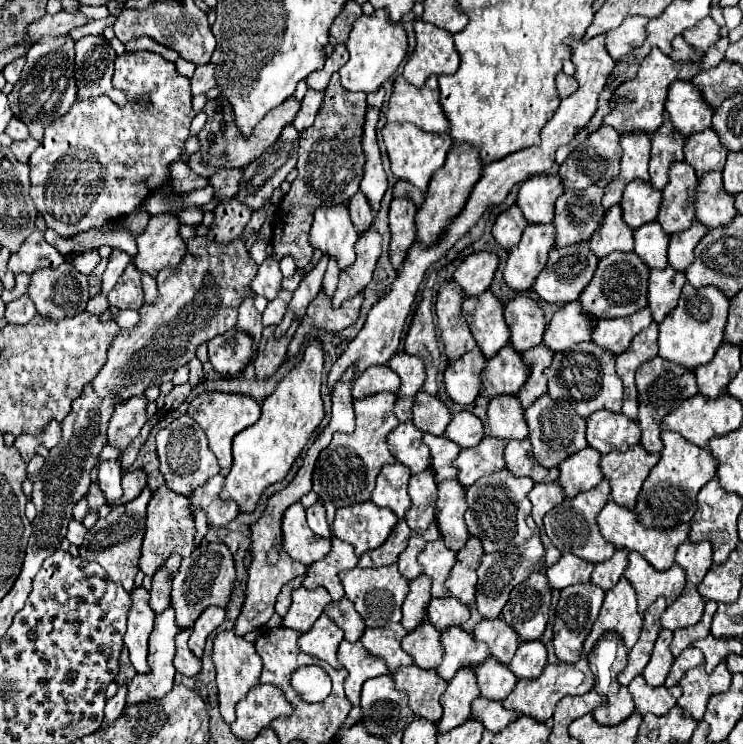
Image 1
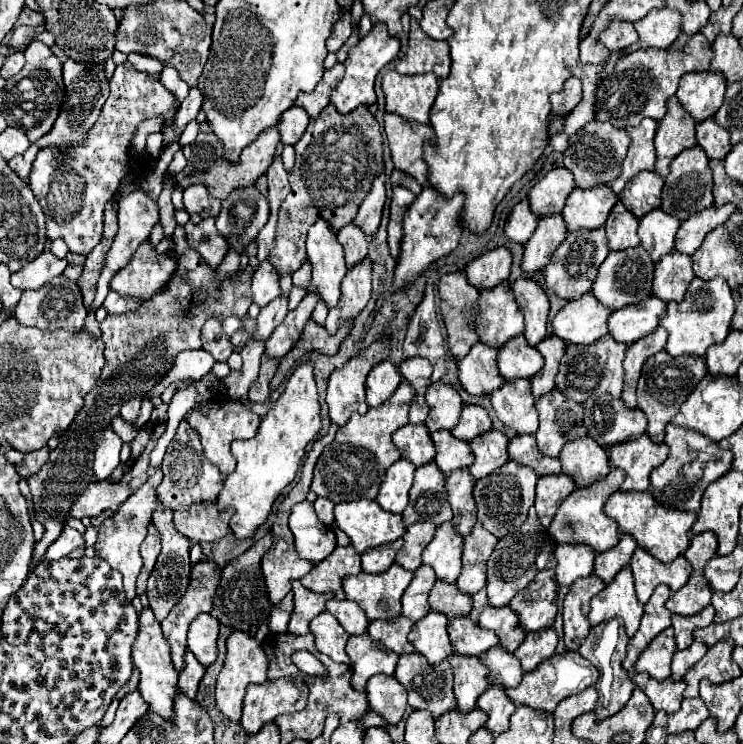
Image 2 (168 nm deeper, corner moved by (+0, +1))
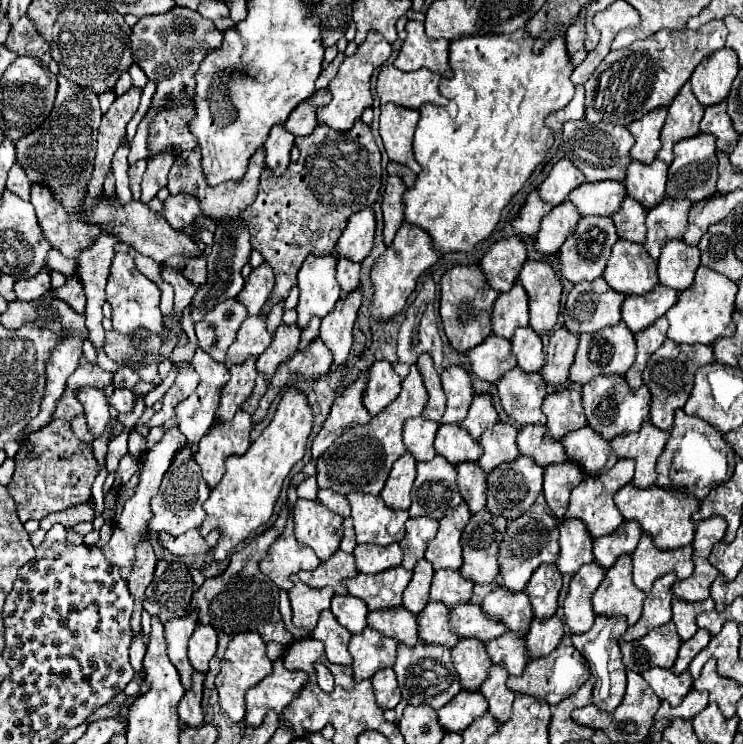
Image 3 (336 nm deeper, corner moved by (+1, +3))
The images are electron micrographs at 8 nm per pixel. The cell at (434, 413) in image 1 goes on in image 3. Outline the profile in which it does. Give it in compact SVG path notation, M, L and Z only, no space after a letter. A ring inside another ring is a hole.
M450 366L440 374L440 378L442 378L444 394L446 394L446 410L438 424L462 422L472 402L472 396L474 396L470 376L464 368Z

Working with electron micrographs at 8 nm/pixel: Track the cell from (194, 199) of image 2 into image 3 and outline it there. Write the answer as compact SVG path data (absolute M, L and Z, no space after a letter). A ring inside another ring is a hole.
M176 194L176 196L170 196L166 202L164 202L164 212L162 216L168 220L168 224L174 228L174 230L182 230L186 228L188 224L194 222L196 216L202 214L202 208L200 208L200 202L196 196L192 194Z

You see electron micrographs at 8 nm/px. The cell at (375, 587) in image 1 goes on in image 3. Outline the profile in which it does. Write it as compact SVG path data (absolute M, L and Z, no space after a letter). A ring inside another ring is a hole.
M396 566L384 570L380 574L358 574L354 578L344 580L350 596L356 596L366 602L368 610L384 610L396 608L402 604L402 592L408 586L412 572Z

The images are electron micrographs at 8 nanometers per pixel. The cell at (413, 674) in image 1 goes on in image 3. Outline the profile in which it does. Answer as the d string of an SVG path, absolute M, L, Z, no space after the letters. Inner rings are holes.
M418 642L414 648L408 648L408 646L400 644L394 672L396 672L398 684L400 684L402 698L412 706L426 704L434 710L440 710L462 690L458 672L450 660L450 650L442 648L442 646L430 646L430 644Z

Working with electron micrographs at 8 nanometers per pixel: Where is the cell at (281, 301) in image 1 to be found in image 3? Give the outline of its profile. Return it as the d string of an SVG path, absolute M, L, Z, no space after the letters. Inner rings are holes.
M258 314L258 316L248 316L242 322L238 336L226 356L226 366L240 364L250 356L258 358L270 346L272 334L266 328L266 320L268 320L268 314L262 314L262 316Z

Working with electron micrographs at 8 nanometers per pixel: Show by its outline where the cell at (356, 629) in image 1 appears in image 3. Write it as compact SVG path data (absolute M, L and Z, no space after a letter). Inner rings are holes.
M334 596L332 598L332 614L334 618L350 632L350 634L358 634L366 628L366 616L368 616L368 608L362 600L354 598L354 596Z

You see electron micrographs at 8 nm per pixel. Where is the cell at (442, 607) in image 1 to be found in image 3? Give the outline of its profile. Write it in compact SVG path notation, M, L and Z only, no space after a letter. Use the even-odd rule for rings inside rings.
M438 570L432 580L430 600L442 602L448 608L454 608L462 602L468 602L472 596L474 584L460 576L458 570Z

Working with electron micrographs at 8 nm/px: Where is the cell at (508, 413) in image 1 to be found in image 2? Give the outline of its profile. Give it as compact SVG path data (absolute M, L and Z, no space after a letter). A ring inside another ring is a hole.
M529 380L505 382L491 394L491 404L505 426L513 428L517 434L535 434L539 422Z

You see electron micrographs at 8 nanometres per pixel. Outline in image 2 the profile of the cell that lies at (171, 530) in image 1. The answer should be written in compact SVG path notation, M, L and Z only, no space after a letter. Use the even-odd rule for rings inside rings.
M149 526L149 534L141 544L141 558L143 558L143 568L141 574L137 578L137 596L141 596L145 592L147 586L147 578L155 566L155 560L159 556L159 532L155 530L155 526Z

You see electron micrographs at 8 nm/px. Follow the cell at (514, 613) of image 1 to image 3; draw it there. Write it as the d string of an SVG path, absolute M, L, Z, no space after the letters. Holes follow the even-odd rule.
M544 564L536 568L530 582L526 584L524 592L530 598L534 618L546 620L554 616L558 608L558 592L562 588L562 574L554 564Z

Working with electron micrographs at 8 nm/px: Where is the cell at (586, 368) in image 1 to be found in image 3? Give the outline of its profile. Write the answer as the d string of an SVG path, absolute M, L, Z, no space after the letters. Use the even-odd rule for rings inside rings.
M622 322L616 324L614 328L604 328L600 332L582 334L574 364L570 366L570 372L568 372L568 380L572 386L584 386L596 376L612 376L612 374L624 376L626 370L634 364L634 356L636 356L634 336Z

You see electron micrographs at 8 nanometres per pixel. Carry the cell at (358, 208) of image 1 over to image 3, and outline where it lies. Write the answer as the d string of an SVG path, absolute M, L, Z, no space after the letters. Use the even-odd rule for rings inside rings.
M338 260L338 264L336 264L336 280L342 286L342 296L346 296L354 288L358 288L358 282L360 282L360 262Z

